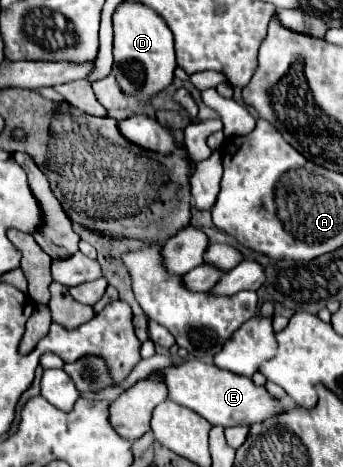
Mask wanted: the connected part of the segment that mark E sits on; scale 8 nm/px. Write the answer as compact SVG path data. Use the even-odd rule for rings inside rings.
M198 360L184 362L164 370L164 380L168 386L168 398L180 406L186 406L200 416L204 416L212 426L252 426L256 422L264 422L272 414L280 414L288 410L282 402L268 394L264 386L256 386L252 378L236 376L228 370L220 370L214 364L204 364Z

